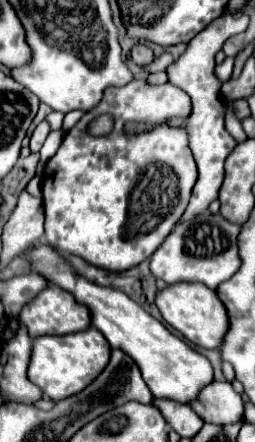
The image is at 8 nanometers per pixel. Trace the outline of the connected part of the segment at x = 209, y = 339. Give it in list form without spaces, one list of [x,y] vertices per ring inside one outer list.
[[[200,282],[168,284],[164,290],[156,294],[156,306],[162,318],[192,344],[200,348],[220,348],[224,328],[228,328],[228,316],[224,312],[224,306],[220,306],[220,298],[208,286]]]

